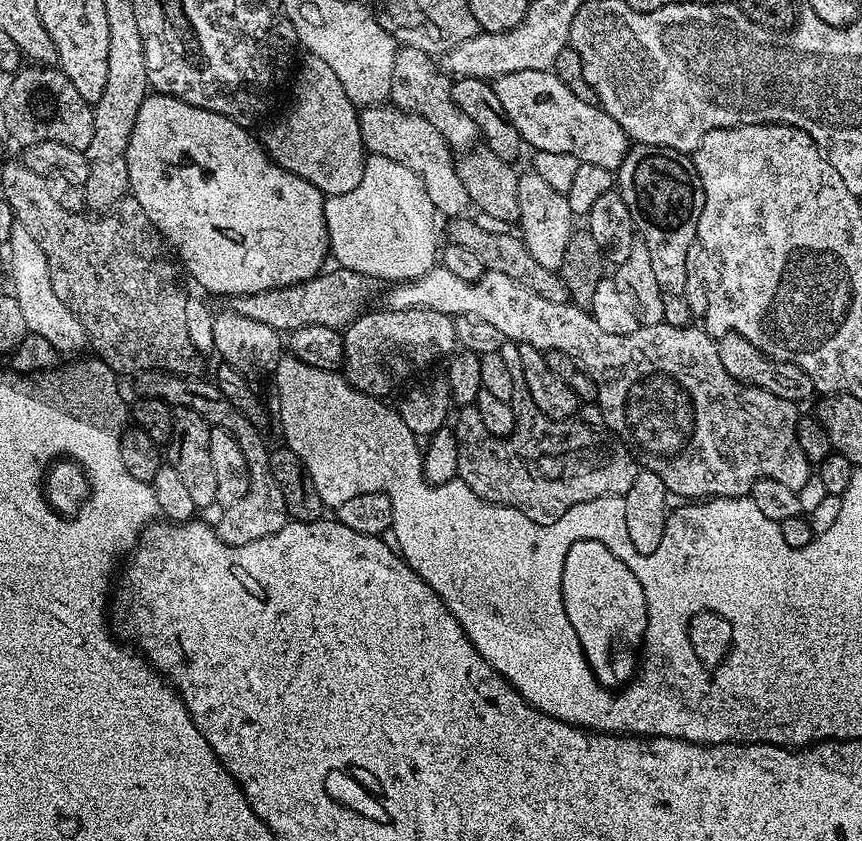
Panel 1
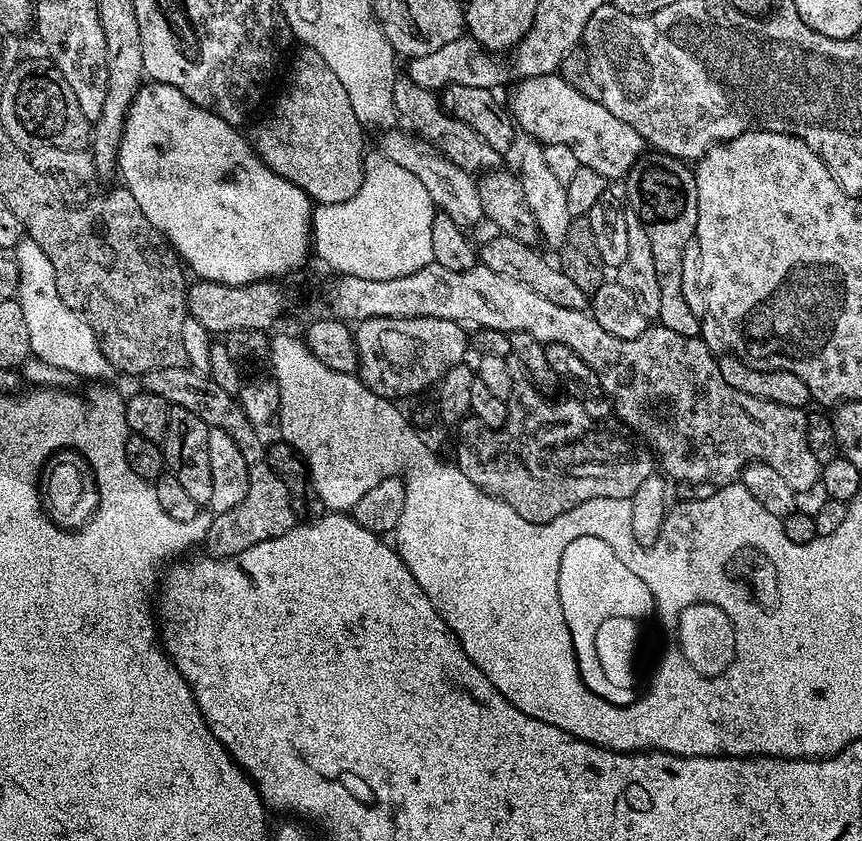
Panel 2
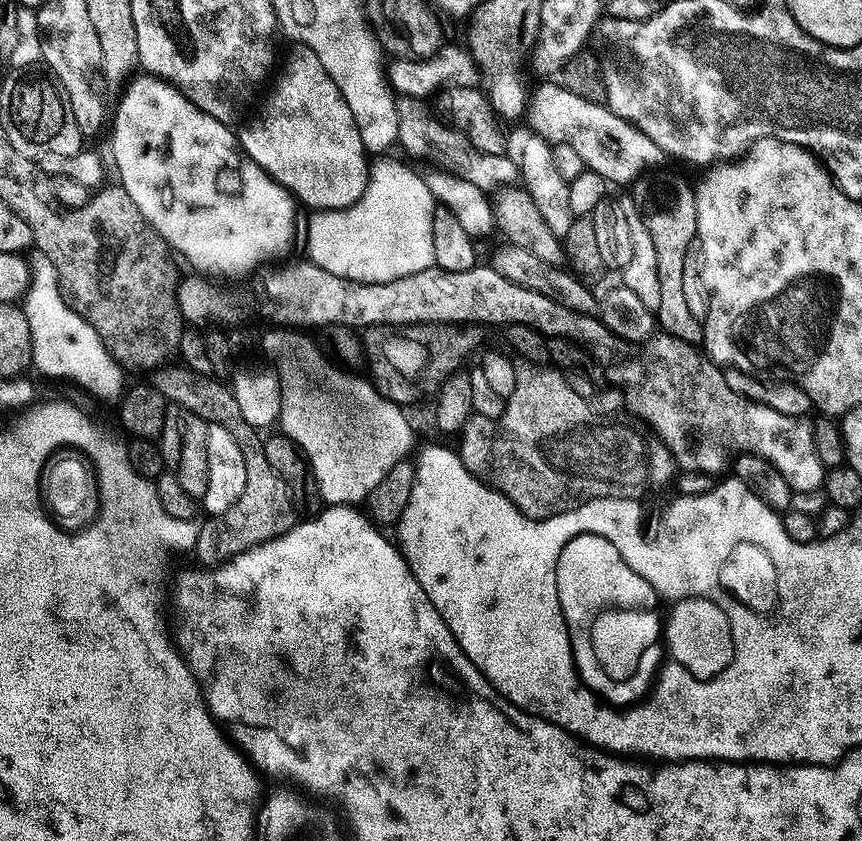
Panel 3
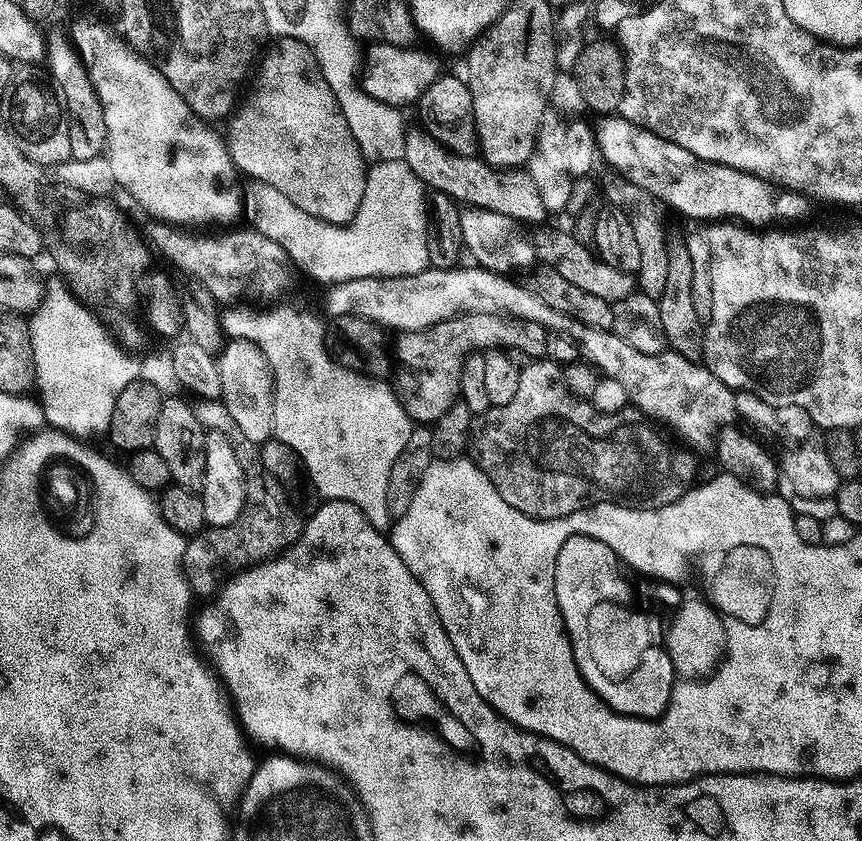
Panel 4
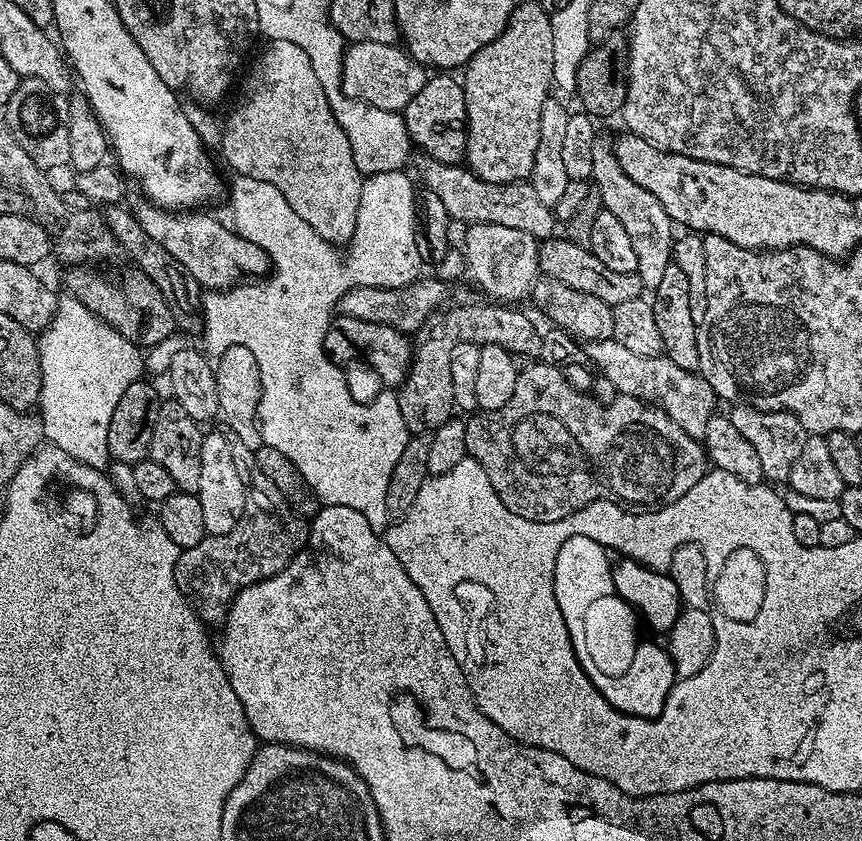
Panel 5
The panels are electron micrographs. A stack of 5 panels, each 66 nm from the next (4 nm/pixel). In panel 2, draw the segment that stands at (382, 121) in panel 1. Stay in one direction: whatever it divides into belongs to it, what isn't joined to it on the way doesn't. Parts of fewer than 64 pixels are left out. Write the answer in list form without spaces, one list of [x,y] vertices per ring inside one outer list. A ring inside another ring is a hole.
[[[388,130],[378,145],[379,151],[391,162],[396,162],[426,186],[430,198],[439,211],[450,214],[454,222],[458,222],[461,228],[471,229],[471,224],[485,219],[484,207],[480,201],[480,185],[469,173],[462,171],[450,158],[446,158],[435,146],[427,142],[417,142],[409,133],[403,130]],[[416,143],[416,144],[415,144]]]

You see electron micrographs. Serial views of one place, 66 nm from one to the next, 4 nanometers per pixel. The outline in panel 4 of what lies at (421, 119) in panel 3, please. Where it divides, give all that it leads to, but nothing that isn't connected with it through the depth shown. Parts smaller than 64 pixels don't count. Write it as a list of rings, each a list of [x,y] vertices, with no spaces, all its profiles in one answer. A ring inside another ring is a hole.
[[[409,127],[404,133],[406,150],[403,161],[419,178],[425,189],[446,194],[457,205],[482,210],[494,210],[494,214],[506,214],[523,225],[540,226],[546,213],[538,188],[527,170],[520,168],[496,168],[476,154],[454,152],[437,141],[423,127]]]

